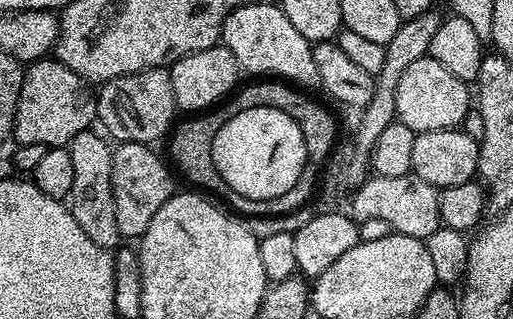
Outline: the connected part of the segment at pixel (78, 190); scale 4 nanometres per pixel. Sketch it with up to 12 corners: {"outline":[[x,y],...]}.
{"outline":[[93,129],[69,144],[68,205],[92,244],[123,241],[112,200],[114,152]]}

